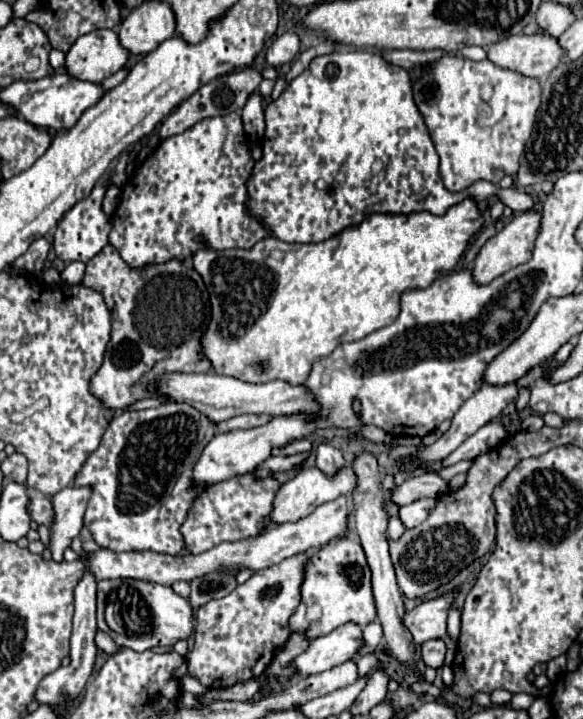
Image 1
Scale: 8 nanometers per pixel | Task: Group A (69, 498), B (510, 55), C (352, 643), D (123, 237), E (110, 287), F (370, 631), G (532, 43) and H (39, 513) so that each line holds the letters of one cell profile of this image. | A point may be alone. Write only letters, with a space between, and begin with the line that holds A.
A
B G
C
D
E
F
H

